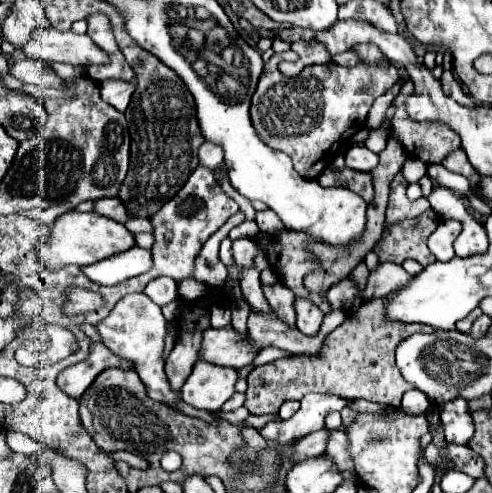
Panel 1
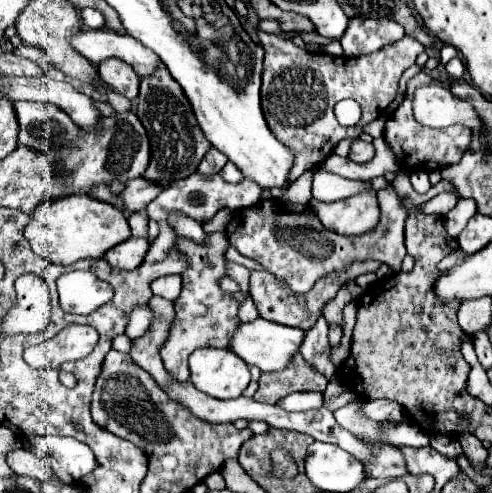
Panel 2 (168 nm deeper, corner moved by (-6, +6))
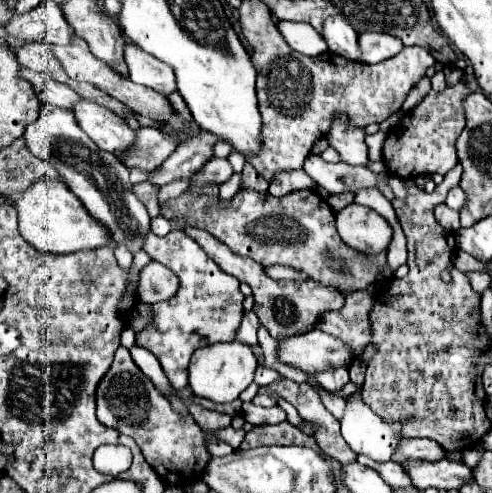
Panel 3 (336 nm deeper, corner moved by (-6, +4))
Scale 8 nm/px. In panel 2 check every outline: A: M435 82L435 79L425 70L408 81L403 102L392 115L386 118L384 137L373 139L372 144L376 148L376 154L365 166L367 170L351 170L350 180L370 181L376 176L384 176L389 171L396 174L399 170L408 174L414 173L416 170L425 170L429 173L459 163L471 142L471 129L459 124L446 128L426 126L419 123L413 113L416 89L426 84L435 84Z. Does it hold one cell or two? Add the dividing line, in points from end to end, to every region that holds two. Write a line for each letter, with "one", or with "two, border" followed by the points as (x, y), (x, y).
A: two, border (384, 137), (383, 139), (390, 148), (399, 169)

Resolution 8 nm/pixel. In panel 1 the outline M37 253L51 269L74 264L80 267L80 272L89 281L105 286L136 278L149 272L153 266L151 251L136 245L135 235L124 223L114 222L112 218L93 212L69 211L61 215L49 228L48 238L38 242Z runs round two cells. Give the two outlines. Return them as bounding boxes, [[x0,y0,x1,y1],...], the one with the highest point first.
[[37,211,135,269],[80,245,152,286]]

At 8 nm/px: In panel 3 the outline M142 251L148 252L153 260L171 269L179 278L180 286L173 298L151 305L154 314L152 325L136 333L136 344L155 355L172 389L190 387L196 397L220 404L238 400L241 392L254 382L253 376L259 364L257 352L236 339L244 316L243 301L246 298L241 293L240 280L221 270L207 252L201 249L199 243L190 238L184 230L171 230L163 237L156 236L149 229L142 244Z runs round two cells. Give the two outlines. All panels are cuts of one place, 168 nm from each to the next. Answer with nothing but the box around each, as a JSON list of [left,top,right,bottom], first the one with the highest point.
[[136,229,246,389],[188,342,258,404]]

